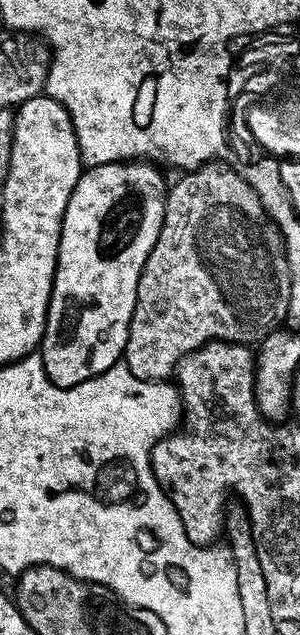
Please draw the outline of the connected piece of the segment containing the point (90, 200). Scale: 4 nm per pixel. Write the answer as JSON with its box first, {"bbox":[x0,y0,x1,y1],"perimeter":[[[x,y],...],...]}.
{"bbox":[39,160,167,388],"perimeter":[[[148,160],[112,162],[86,169],[67,200],[57,253],[57,271],[49,297],[45,334],[39,353],[49,379],[66,388],[89,382],[122,361],[131,316],[137,303],[139,276],[163,228],[167,181]]]}

